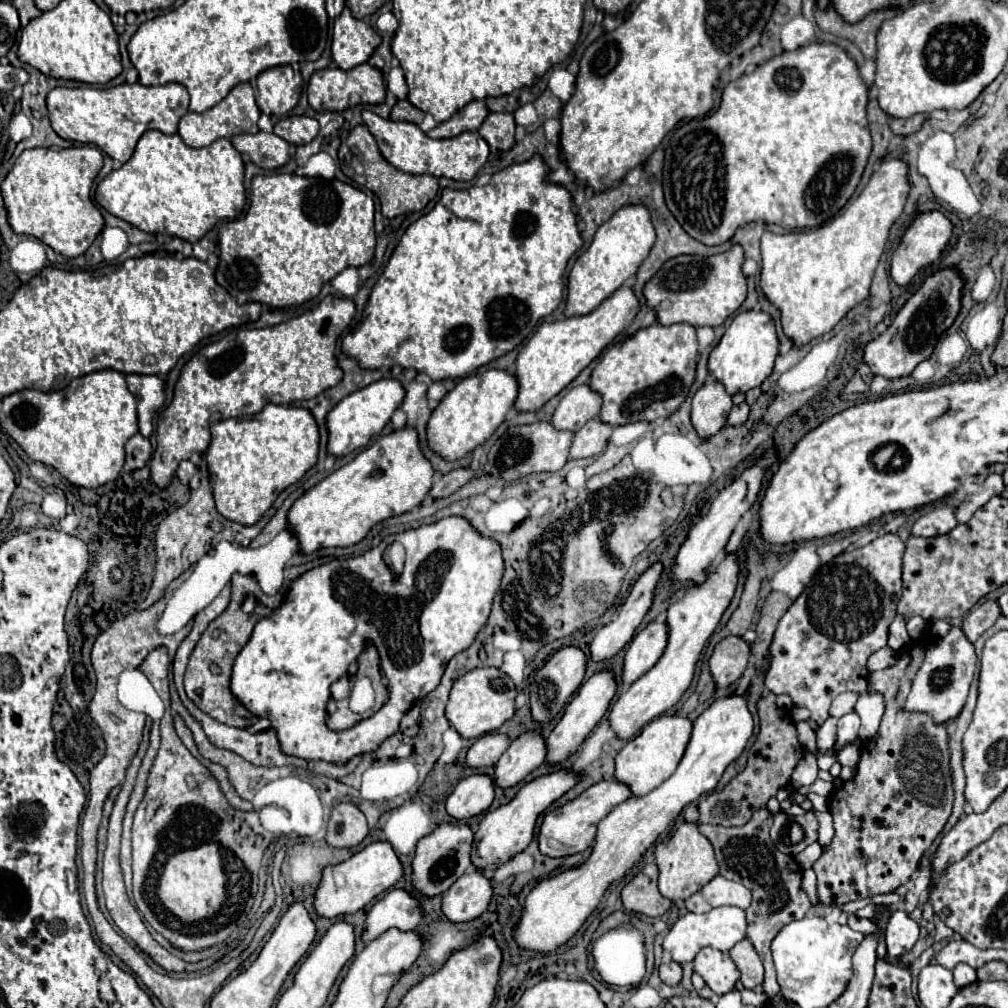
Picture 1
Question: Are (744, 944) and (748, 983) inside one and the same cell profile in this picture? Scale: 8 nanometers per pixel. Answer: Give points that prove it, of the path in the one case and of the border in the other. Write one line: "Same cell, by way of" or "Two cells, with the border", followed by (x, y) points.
Same cell, by way of (750, 964)

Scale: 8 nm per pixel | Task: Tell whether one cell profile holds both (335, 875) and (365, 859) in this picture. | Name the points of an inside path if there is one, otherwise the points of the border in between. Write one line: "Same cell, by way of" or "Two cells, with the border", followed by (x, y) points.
Same cell, by way of (349, 864)

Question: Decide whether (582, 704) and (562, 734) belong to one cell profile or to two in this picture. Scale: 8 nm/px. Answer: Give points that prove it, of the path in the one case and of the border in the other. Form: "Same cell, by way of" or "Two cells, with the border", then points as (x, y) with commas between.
Same cell, by way of (570, 720)

